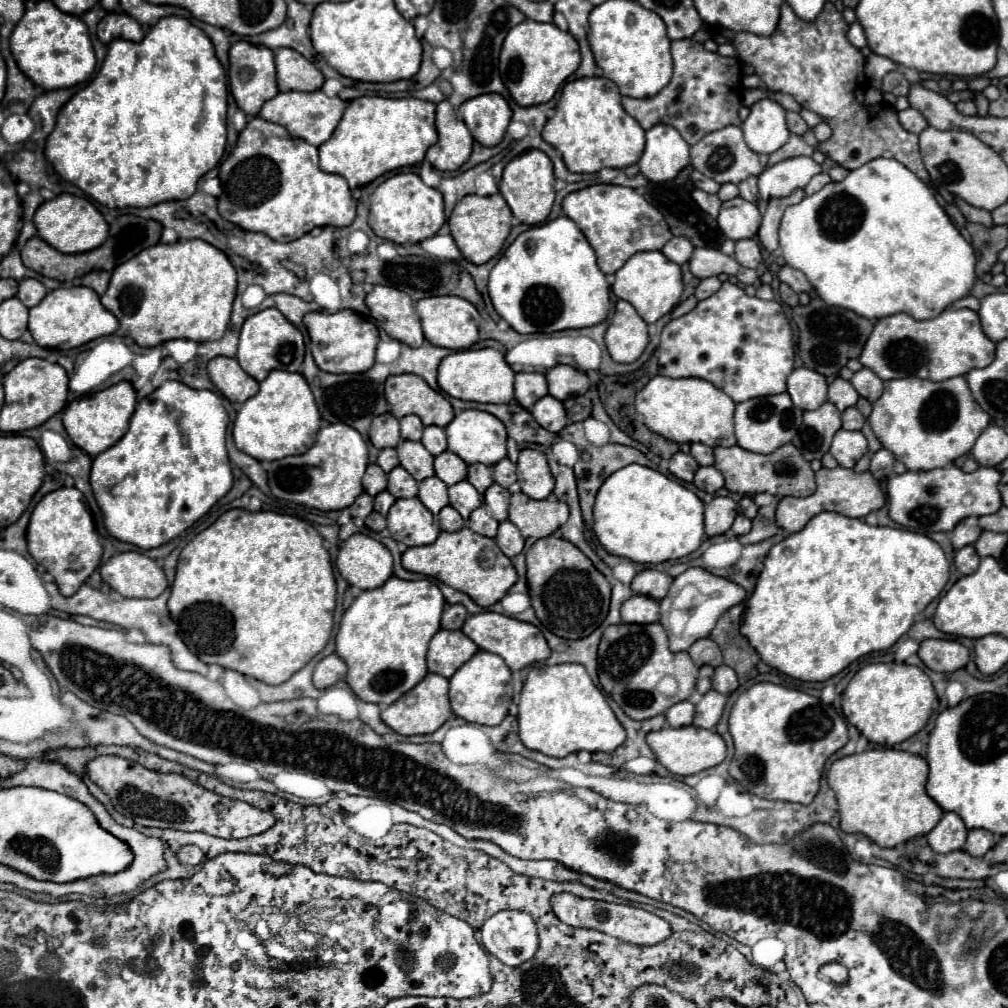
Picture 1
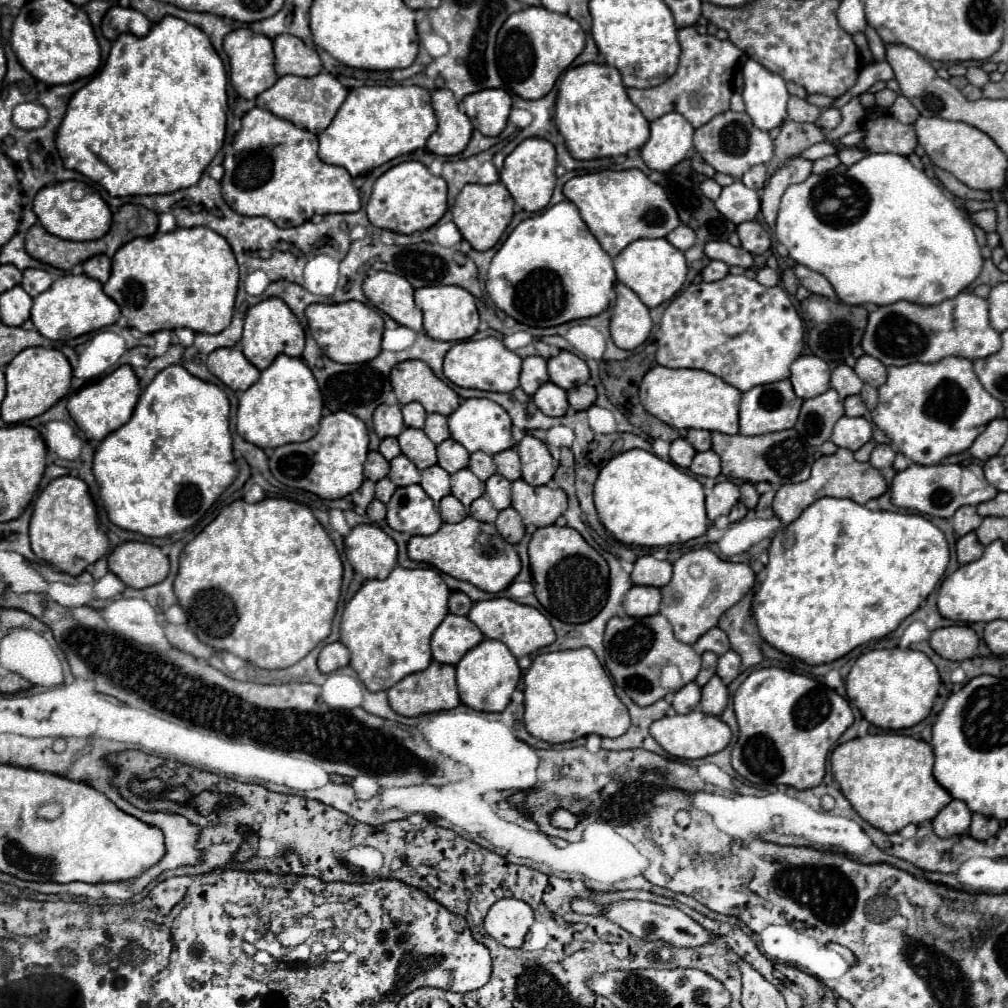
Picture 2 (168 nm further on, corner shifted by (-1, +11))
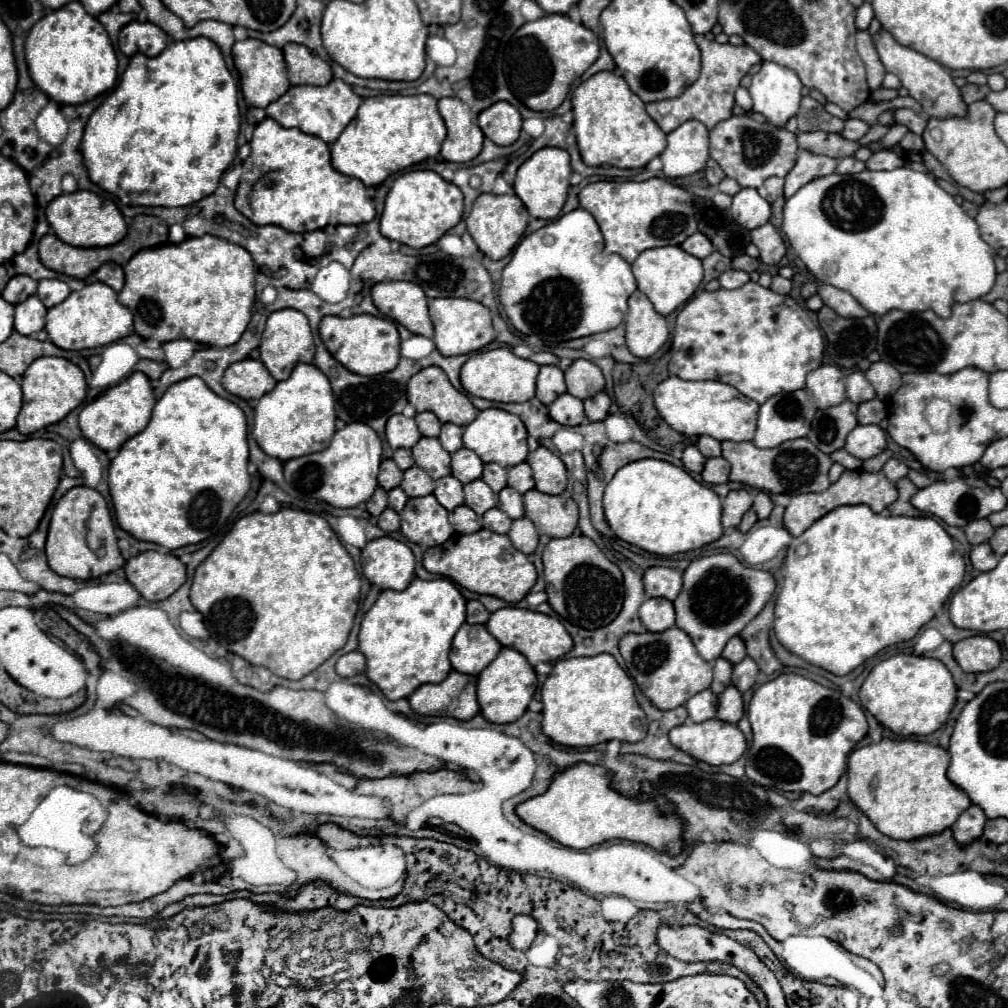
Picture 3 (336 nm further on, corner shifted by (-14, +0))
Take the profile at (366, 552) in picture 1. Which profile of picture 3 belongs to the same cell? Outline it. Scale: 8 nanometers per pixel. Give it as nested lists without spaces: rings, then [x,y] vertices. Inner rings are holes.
[[[383,536],[367,542],[361,568],[363,576],[381,590],[405,590],[415,578],[415,556],[407,544]]]

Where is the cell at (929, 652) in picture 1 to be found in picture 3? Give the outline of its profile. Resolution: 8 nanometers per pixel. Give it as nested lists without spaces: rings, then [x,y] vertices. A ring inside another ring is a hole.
[[[977,634],[953,644],[953,656],[965,672],[987,672],[999,666],[1001,646],[986,634]]]

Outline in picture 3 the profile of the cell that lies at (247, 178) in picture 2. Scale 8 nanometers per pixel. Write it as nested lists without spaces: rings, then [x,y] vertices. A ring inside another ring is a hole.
[[[266,117],[255,126],[249,144],[251,156],[243,162],[235,206],[253,224],[275,224],[289,232],[311,232],[329,224],[365,224],[375,218],[375,206],[363,182],[337,172],[331,166],[329,146],[317,136],[299,132],[299,128],[283,128]],[[267,170],[279,176],[269,178]],[[239,196],[245,196],[241,200],[247,200],[247,204],[239,204]]]

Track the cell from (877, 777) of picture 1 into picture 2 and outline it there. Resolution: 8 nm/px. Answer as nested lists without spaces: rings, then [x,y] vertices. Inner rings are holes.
[[[899,732],[868,734],[838,745],[830,755],[832,775],[856,813],[884,833],[898,833],[906,825],[932,821],[952,797],[932,777],[934,753],[924,741]]]

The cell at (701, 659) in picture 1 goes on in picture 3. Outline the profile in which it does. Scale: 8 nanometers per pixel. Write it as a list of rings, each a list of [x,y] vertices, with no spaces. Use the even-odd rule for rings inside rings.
[[[739,636],[731,638],[731,640],[727,642],[725,650],[723,650],[723,658],[727,658],[727,660],[733,662],[733,664],[737,664],[737,662],[741,662],[745,656],[747,656],[747,652],[745,652],[745,642],[743,642]]]

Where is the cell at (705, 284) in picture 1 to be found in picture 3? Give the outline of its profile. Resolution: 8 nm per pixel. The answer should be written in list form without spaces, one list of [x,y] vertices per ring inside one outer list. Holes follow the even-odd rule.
[[[727,270],[719,276],[719,282],[721,282],[723,288],[729,288],[729,290],[739,288],[739,286],[749,282],[749,274],[743,272],[743,270]]]

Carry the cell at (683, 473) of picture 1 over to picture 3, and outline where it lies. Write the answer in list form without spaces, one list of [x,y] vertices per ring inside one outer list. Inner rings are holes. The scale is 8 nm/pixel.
[[[687,446],[685,450],[683,450],[683,458],[681,458],[681,462],[683,462],[683,466],[689,470],[689,472],[701,472],[703,470],[703,466],[705,466],[705,456],[695,448],[695,446]]]

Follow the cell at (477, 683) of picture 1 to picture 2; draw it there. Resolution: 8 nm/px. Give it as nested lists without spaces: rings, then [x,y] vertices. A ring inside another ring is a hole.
[[[484,639],[474,649],[470,649],[456,665],[456,683],[458,683],[460,701],[476,711],[502,713],[510,703],[512,691],[518,687],[520,675],[522,671],[510,649],[502,641]]]

